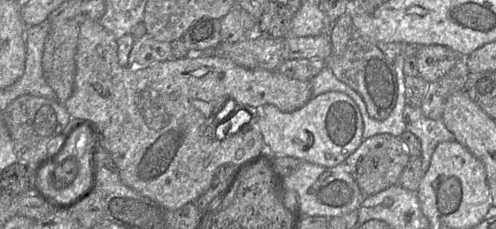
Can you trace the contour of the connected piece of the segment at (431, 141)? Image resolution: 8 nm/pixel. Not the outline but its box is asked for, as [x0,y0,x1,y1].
[403,105,455,173]

